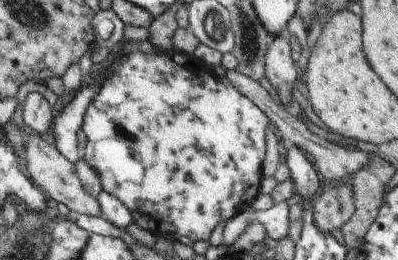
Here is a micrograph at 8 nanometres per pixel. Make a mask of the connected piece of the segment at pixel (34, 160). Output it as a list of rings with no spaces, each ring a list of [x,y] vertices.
[[[40,133],[30,135],[25,144],[25,158],[27,159],[27,168],[33,182],[37,183],[48,196],[63,203],[70,210],[75,210],[88,216],[101,216],[101,206],[96,196],[87,192],[77,174],[77,165],[70,162],[51,138]]]

